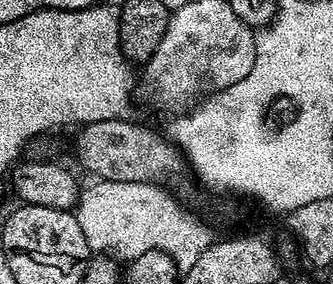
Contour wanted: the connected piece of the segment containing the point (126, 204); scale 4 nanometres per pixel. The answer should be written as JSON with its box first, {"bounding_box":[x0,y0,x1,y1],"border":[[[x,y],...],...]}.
{"bounding_box":[74,181,185,260],"border":[[[93,181],[93,186],[85,185],[80,195],[79,202],[74,207],[78,224],[82,224],[82,236],[86,236],[89,251],[103,252],[108,256],[115,256],[120,260],[131,260],[141,256],[151,249],[158,249],[158,244],[166,238],[166,218],[174,216],[176,208],[185,210],[183,201],[172,194],[167,194],[167,189],[161,188],[153,182],[106,182]]]}

